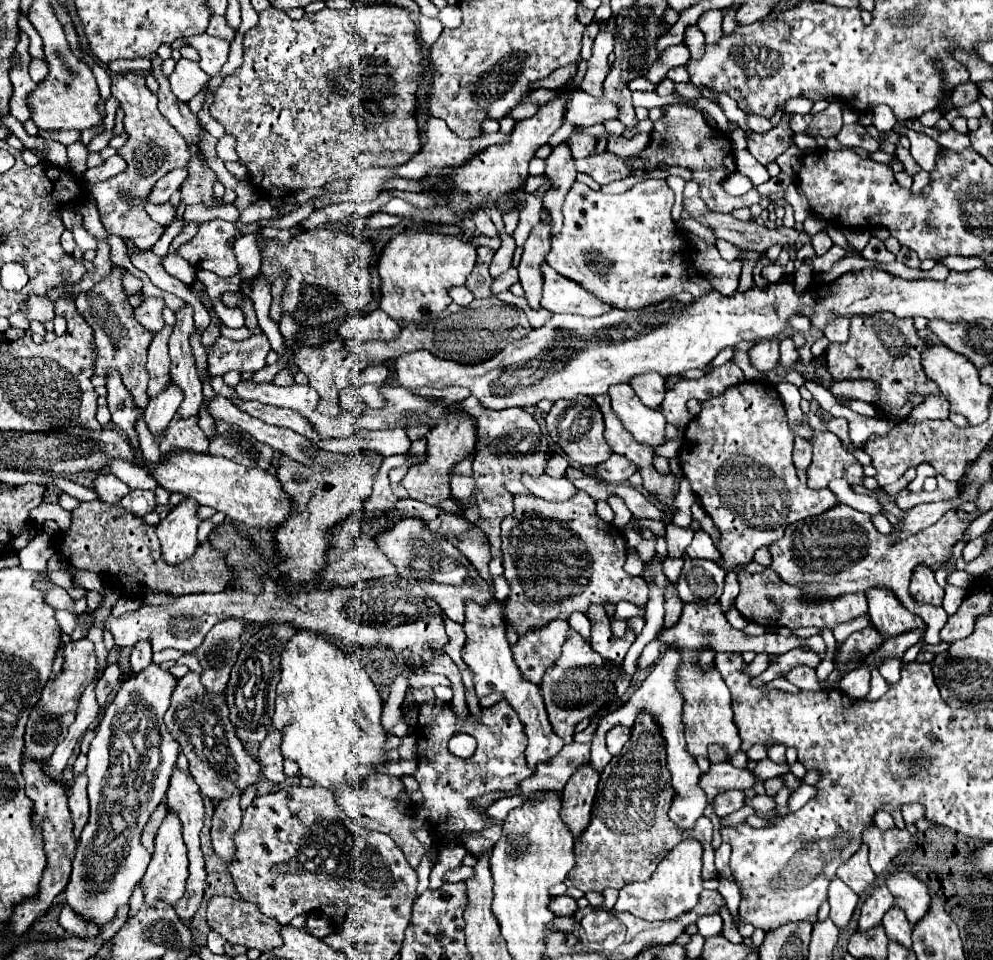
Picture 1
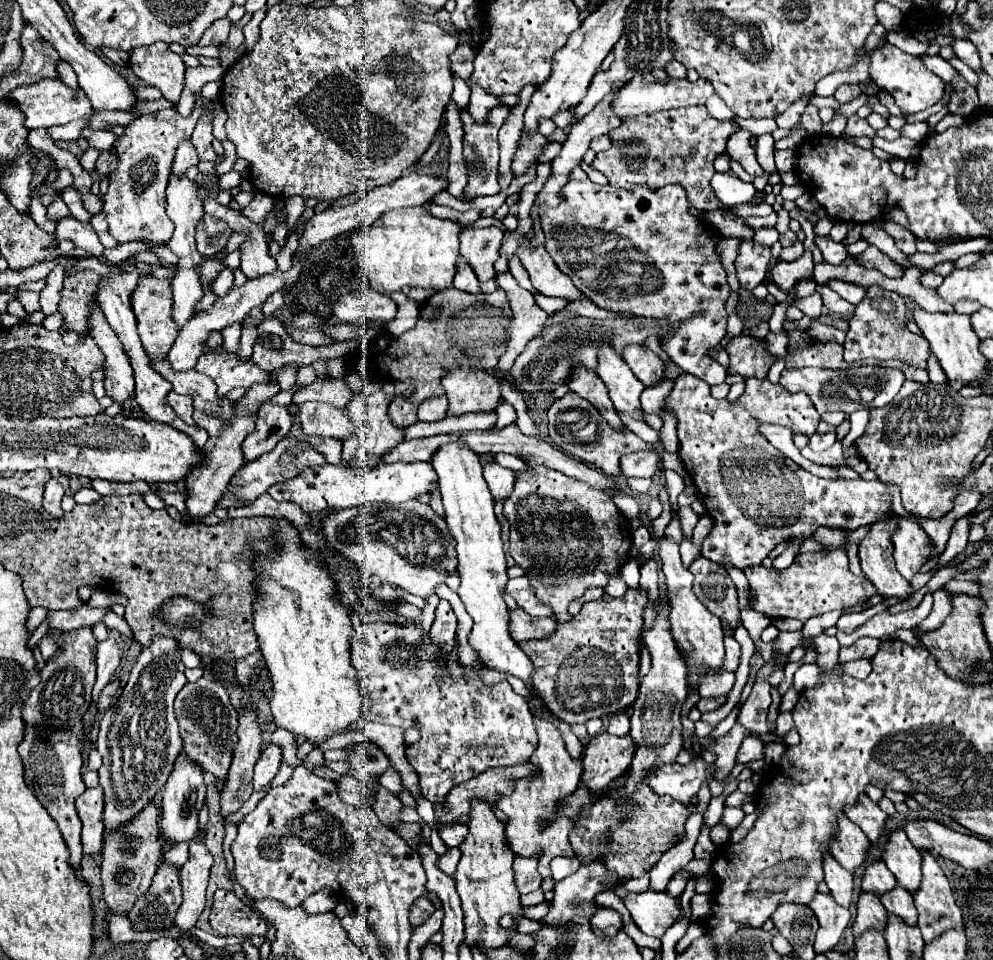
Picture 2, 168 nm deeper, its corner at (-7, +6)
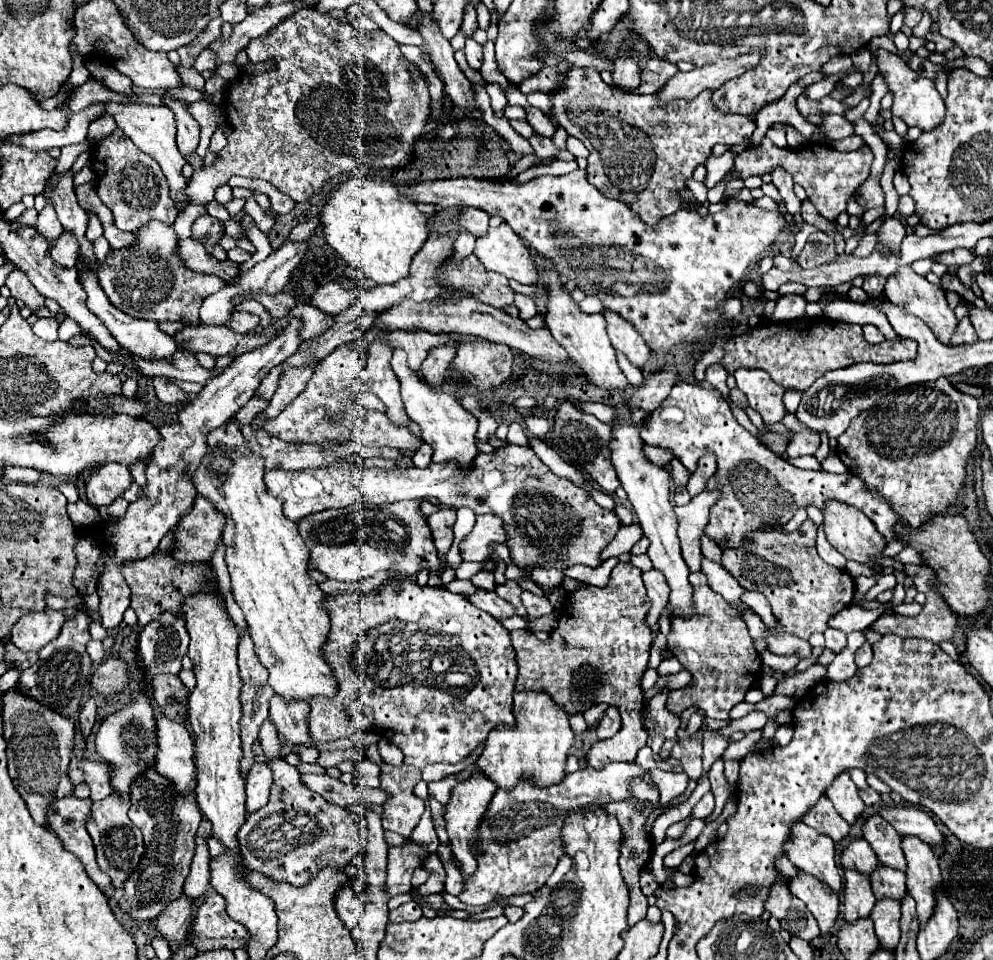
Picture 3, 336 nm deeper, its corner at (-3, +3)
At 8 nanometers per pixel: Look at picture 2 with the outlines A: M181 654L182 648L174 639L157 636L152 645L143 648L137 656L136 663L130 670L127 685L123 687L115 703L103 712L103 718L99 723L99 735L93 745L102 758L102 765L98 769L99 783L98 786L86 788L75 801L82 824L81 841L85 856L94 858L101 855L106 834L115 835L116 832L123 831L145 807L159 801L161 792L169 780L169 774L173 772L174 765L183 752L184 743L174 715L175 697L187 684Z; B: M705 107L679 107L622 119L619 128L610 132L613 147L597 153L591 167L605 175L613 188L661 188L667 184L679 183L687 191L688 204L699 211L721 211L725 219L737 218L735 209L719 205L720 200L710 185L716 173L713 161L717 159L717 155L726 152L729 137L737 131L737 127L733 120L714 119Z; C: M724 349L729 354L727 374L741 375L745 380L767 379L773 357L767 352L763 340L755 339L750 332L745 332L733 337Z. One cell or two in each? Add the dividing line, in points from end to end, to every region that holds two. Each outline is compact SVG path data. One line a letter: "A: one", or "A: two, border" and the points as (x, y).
A: two, border (98, 786), (103, 793), (103, 807), (100, 820), (106, 833)
B: one
C: one

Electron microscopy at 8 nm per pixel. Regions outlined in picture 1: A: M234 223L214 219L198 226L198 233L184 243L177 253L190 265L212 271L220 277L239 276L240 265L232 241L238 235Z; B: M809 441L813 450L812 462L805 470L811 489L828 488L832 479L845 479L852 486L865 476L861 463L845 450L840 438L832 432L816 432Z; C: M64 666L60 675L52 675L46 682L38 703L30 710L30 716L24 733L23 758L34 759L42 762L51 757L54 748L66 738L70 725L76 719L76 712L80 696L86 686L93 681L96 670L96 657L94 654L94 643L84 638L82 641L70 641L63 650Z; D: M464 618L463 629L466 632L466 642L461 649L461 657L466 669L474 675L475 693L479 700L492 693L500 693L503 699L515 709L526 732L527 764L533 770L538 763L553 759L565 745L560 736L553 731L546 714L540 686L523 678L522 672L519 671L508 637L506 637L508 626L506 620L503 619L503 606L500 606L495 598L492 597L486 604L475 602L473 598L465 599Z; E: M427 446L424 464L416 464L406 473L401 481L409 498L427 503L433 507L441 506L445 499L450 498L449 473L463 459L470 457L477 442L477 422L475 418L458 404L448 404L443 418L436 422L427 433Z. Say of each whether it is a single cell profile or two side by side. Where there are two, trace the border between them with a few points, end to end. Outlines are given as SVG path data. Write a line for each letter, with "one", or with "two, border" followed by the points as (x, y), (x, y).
A: one
B: one
C: one
D: one
E: one

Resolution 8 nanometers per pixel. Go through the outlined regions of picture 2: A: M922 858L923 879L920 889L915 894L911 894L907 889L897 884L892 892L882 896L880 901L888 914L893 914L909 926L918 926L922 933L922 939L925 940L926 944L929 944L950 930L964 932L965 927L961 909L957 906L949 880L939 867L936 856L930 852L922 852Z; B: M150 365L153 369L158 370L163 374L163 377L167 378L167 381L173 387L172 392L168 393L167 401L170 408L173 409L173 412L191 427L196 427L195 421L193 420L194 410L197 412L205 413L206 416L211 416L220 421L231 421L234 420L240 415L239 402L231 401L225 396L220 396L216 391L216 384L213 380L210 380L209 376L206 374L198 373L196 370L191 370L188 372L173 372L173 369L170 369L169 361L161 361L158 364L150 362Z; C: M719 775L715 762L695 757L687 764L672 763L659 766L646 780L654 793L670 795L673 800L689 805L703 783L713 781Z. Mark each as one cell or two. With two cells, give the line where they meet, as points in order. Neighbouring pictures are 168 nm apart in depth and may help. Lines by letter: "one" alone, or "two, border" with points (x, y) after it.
A: two, border (914, 894), (913, 904), (917, 912), (918, 925)
B: two, border (172, 392), (186, 395), (192, 401), (194, 409)
C: one

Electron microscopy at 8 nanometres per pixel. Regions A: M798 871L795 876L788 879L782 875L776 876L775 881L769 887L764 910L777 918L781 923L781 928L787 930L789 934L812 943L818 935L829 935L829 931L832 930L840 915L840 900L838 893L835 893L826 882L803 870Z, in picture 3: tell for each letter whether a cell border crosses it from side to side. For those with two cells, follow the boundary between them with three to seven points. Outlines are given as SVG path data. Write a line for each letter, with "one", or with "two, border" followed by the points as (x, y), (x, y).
A: two, border (787, 879), (788, 889), (804, 903), (816, 921), (820, 934)

